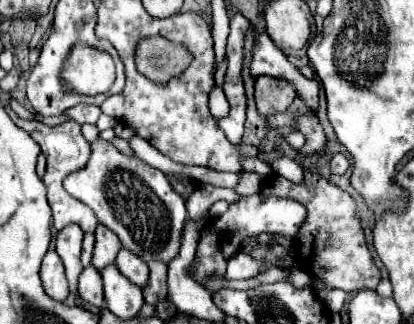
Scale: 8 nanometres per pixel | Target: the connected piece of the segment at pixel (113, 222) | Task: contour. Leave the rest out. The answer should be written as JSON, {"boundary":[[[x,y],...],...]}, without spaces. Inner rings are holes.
{"boundary":[[[104,139],[92,141],[90,147],[92,147],[92,153],[90,153],[88,165],[84,169],[70,173],[64,179],[64,189],[72,197],[86,203],[94,211],[98,221],[120,237],[122,247],[130,249],[132,253],[136,253],[144,261],[162,261],[168,265],[172,261],[172,257],[176,255],[176,249],[180,247],[180,233],[182,233],[182,227],[186,221],[186,201],[172,189],[172,185],[168,183],[166,175],[160,169],[150,167],[148,163],[144,163],[136,157],[120,153],[110,141],[104,141]]]}

